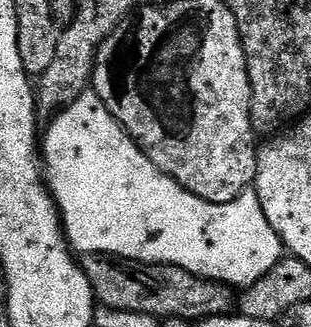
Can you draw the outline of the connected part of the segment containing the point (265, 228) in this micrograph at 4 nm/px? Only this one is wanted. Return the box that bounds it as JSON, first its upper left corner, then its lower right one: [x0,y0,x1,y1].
[43,95,282,290]

